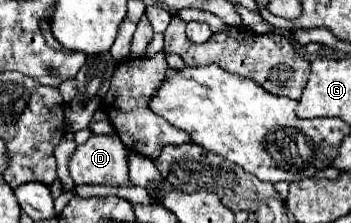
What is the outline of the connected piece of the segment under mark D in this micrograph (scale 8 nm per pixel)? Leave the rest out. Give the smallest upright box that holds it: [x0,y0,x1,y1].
[67,135,129,185]

